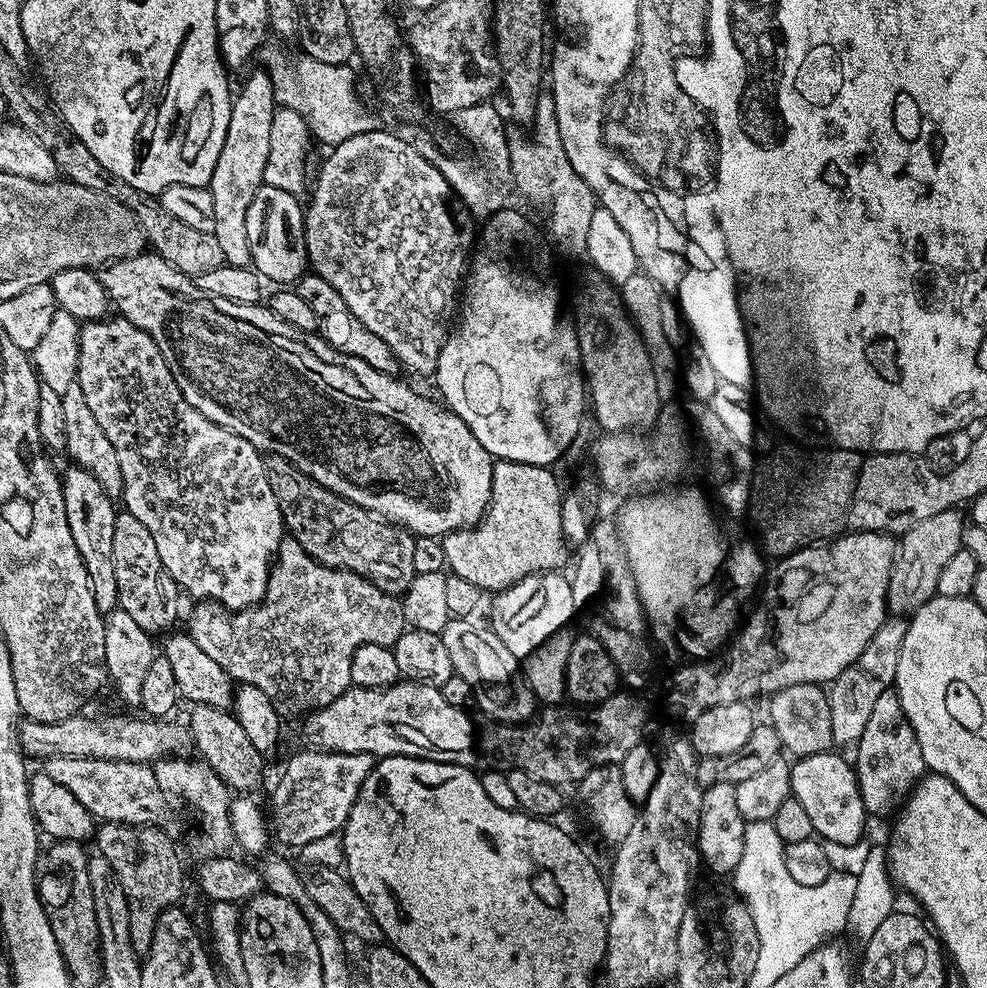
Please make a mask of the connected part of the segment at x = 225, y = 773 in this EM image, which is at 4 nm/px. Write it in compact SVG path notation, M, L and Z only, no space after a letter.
M192 704L188 709L188 732L200 751L199 759L208 764L224 780L229 789L240 794L248 794L252 787L264 776L265 757L254 746L242 730L236 716L223 708L212 705Z

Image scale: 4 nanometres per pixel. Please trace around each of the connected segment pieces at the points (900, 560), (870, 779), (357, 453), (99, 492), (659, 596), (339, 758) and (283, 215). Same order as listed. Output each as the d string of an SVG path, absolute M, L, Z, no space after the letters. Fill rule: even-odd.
M947 508L942 510L942 514L934 514L934 518L922 518L922 522L910 526L910 530L899 537L888 579L889 613L907 617L936 595L938 574L942 574L948 559L954 558L954 554L958 554L958 550L964 546L966 516L962 513Z
M893 687L878 694L854 751L856 780L859 782L864 809L869 815L888 814L892 810L894 812L926 772L917 735L905 718L900 699Z
M145 250L139 256L128 256L124 260L114 260L111 264L101 267L98 275L102 286L108 291L111 307L115 311L117 308L120 311L117 313L134 326L138 326L138 330L150 334L150 338L158 346L162 358L166 358L166 366L170 366L170 374L174 374L174 382L178 382L178 390L182 390L186 402L190 402L190 406L194 406L194 410L198 410L198 414L206 414L206 418L210 418L210 422L246 438L246 442L259 448L261 453L286 458L295 468L302 470L314 482L326 486L332 492L337 492L339 496L345 496L350 502L362 506L366 511L380 517L381 520L399 524L401 528L411 532L415 537L434 536L442 538L447 532L454 532L458 528L470 528L484 517L492 493L494 457L486 450L486 446L482 446L482 442L478 442L478 438L474 438L470 426L466 426L466 422L462 422L462 418L458 418L458 414L454 414L451 408L440 402L435 404L430 397L415 392L410 385L403 384L400 378L396 376L387 376L384 372L374 370L374 366L366 366L366 362L362 362L362 358L348 357L339 352L336 356L337 361L344 364L320 362L316 353L296 347L305 344L307 340L305 335L288 334L292 336L283 336L283 332L289 331L288 324L285 320L279 320L272 313L272 309L263 303L240 304L226 298L201 294L196 290L180 292L184 288L185 281L179 270L170 266L170 262L166 262L151 250ZM424 458L428 458L428 462L430 462L428 466L432 466L432 468L428 468L428 472L432 472L430 474L434 478L432 482L438 484L438 490L442 490L442 492L438 492L438 498L442 498L442 500L428 500L428 496L424 496Z
M68 466L62 472L62 487L66 502L66 522L70 522L70 534L74 534L74 546L78 546L78 554L82 554L82 562L86 566L88 585L94 594L94 602L101 614L107 614L117 607L118 578L114 578L114 522L118 511L113 497L102 490L98 478L84 468Z
M702 489L668 491L672 490L625 499L620 513L614 516L616 532L644 607L651 639L668 652L681 652L684 658L708 658L737 631L740 607L754 596L748 588L755 589L765 575L765 557L748 540L736 540L724 552L728 540L716 532L720 524L712 513L713 501L704 497Z
M304 750L288 760L284 773L272 788L270 832L280 844L302 850L314 838L335 836L348 821L350 810L358 798L360 788L374 767L373 757L366 754Z
M263 183L250 210L246 212L246 239L250 242L251 267L265 281L273 280L276 286L292 286L309 271L308 251L304 237L305 209L294 194L286 190L274 190Z

